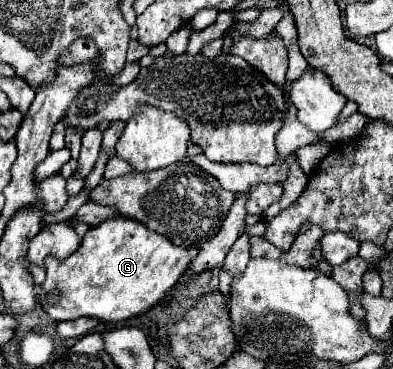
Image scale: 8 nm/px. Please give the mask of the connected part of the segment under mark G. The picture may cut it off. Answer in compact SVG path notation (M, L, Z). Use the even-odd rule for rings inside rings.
M117 216L91 228L83 236L79 250L69 258L57 260L49 256L45 260L47 278L37 298L55 322L89 316L103 324L119 324L159 304L197 254L197 248L185 250L175 246L145 224Z

